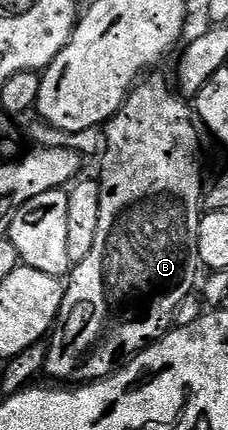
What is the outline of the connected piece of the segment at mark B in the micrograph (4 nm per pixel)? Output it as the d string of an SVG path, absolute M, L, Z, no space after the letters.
M153 75L131 90L122 108L104 127L106 156L102 159L102 200L96 241L88 257L73 264L68 276L70 284L65 284L62 307L46 349L45 374L63 379L66 385L92 383L113 375L119 365L150 344L157 343L171 330L181 302L196 291L194 282L200 272L198 230L203 216L204 194L203 132L193 106L172 83L170 88L168 80Z

